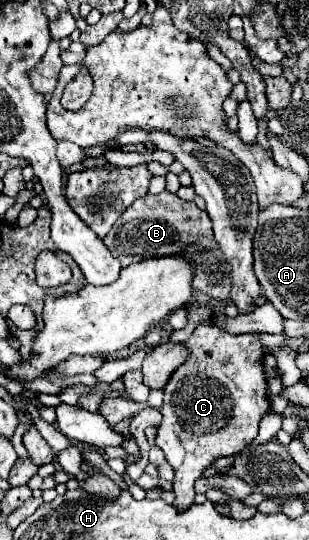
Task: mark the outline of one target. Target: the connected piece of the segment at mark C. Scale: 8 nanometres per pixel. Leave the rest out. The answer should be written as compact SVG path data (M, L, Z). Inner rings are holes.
M206 320L192 332L192 336L186 340L186 346L190 348L188 360L172 374L164 386L164 404L160 408L164 420L156 436L156 446L164 452L168 464L174 468L174 506L178 510L188 508L188 504L194 502L194 482L202 476L204 468L216 458L242 452L244 446L256 438L258 424L264 414L270 412L264 352L254 334L228 334Z

